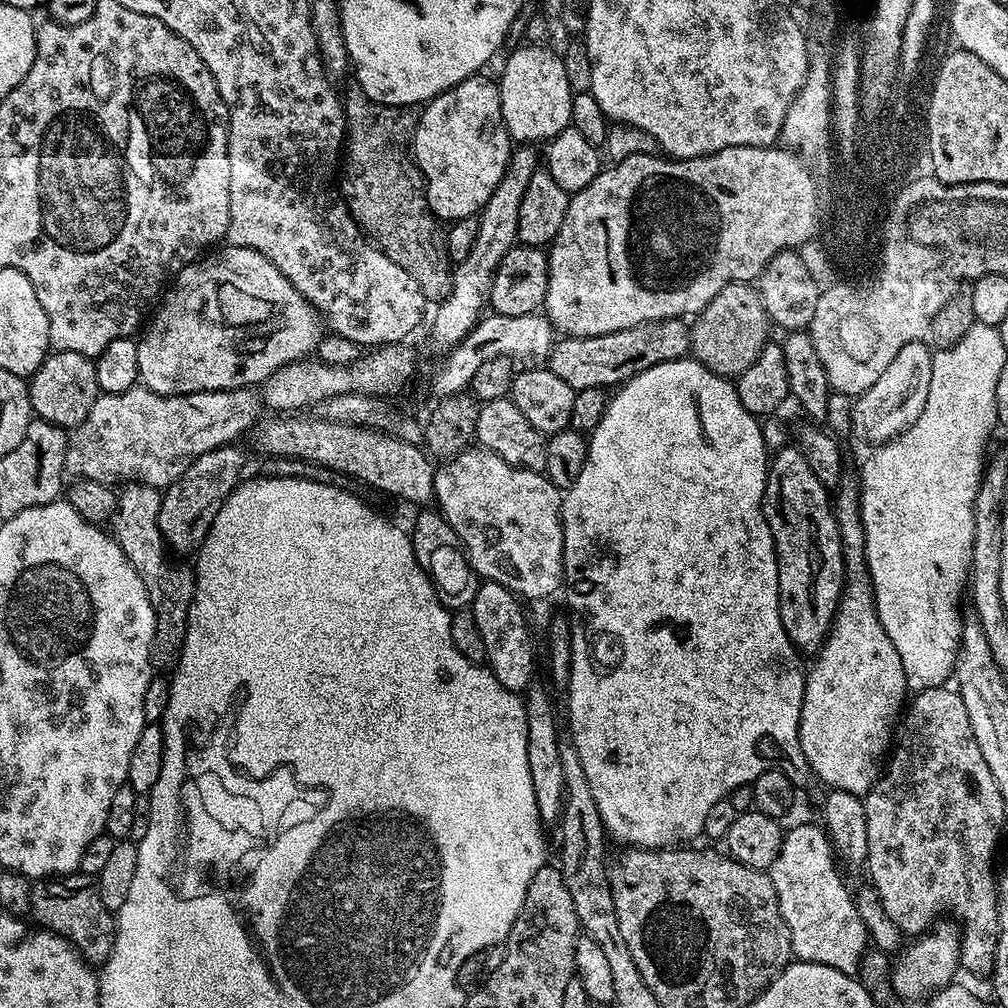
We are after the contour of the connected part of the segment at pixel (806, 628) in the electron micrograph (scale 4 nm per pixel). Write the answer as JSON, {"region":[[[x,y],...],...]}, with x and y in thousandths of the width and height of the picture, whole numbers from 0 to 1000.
{"region":[[[781,442],[772,445],[765,453],[756,503],[760,518],[764,522],[764,530],[768,534],[776,621],[791,647],[809,649],[813,646],[813,640],[817,638],[817,632],[821,630],[821,624],[829,611],[829,598],[833,595],[833,585],[837,581],[837,555],[822,485],[817,484],[815,478],[812,478],[812,470],[804,466],[804,458],[800,458],[793,443]]]}

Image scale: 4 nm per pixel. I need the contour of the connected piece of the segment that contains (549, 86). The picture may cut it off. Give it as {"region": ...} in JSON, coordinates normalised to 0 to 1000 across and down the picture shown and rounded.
{"region":[[[516,46],[507,54],[508,57],[500,63],[500,72],[494,75],[496,88],[496,104],[500,124],[504,126],[504,134],[509,140],[531,144],[532,139],[543,141],[548,139],[558,128],[567,122],[567,83],[563,80],[563,67],[556,61],[552,52],[547,52],[544,46]]]}

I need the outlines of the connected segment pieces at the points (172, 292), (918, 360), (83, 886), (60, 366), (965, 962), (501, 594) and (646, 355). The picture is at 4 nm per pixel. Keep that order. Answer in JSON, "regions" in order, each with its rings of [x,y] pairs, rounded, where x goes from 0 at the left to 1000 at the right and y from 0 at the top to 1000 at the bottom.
{"regions":[[[[222,244],[214,249],[193,258],[190,262],[187,262],[173,275],[169,285],[162,291],[161,297],[158,299],[158,302],[160,301],[159,307],[157,307],[158,302],[154,307],[154,310],[156,309],[155,314],[152,317],[150,314],[146,318],[145,324],[138,334],[135,343],[137,347],[137,363],[139,364],[138,380],[142,384],[148,385],[151,389],[156,389],[162,393],[184,393],[189,389],[225,389],[228,385],[258,383],[261,382],[262,378],[267,377],[280,363],[292,361],[309,354],[317,341],[317,334],[319,332],[318,314],[315,313],[313,307],[307,304],[299,296],[296,288],[292,288],[292,284],[288,284],[286,277],[269,260],[264,256],[260,256],[260,252],[256,252],[247,246]]],[[[908,337],[887,351],[887,359],[875,367],[875,375],[863,383],[863,387],[848,394],[845,402],[844,432],[858,437],[864,442],[880,440],[888,437],[909,418],[919,403],[919,391],[923,387],[926,346],[920,340]]],[[[82,867],[37,876],[32,882],[31,908],[36,909],[37,918],[65,930],[88,956],[102,958],[111,947],[115,934],[115,914],[112,906],[102,898],[98,884],[94,880],[87,881],[87,877],[88,870]]],[[[53,348],[44,354],[42,363],[28,377],[32,408],[39,416],[64,427],[76,425],[89,411],[89,403],[101,392],[92,354],[72,349]]],[[[940,681],[931,683],[914,683],[904,691],[899,705],[891,718],[891,729],[888,731],[889,742],[884,747],[875,769],[864,784],[856,791],[859,804],[859,835],[861,851],[859,866],[864,880],[869,882],[869,890],[875,895],[883,915],[893,921],[894,926],[916,927],[934,912],[936,905],[945,905],[952,919],[952,960],[965,964],[968,968],[979,969],[986,958],[986,942],[990,933],[990,887],[988,886],[989,866],[984,865],[984,856],[988,853],[988,840],[992,837],[992,828],[996,825],[996,806],[998,800],[994,796],[994,788],[990,788],[990,776],[986,776],[986,768],[982,768],[982,760],[974,752],[974,744],[970,744],[970,736],[966,736],[966,724],[962,724],[962,711],[958,709],[958,699],[951,687]]],[[[480,575],[466,600],[474,617],[474,625],[478,625],[478,637],[482,637],[482,662],[488,666],[490,673],[494,673],[494,677],[498,677],[498,681],[502,681],[502,685],[513,688],[519,688],[529,678],[524,619],[520,616],[520,607],[515,598],[517,596],[512,588],[502,581],[489,575]]],[[[661,315],[637,319],[621,327],[609,327],[609,331],[560,333],[549,340],[542,354],[542,363],[547,369],[554,371],[554,375],[558,375],[562,383],[565,383],[573,390],[586,385],[606,386],[618,381],[637,367],[645,367],[645,363],[678,357],[684,349],[684,322],[675,315]]]]}

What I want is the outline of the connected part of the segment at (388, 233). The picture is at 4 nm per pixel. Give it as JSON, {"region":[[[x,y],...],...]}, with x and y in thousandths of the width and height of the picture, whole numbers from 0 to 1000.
{"region":[[[346,82],[345,96],[340,96],[341,121],[343,124],[343,146],[339,153],[339,174],[335,187],[345,204],[345,210],[353,217],[353,223],[368,241],[376,246],[387,260],[395,260],[419,288],[422,299],[436,300],[441,298],[448,283],[449,258],[442,248],[442,226],[434,218],[425,202],[425,188],[421,174],[417,171],[409,153],[409,134],[417,120],[418,108],[413,105],[396,107],[383,105],[363,97],[356,83]]]}

